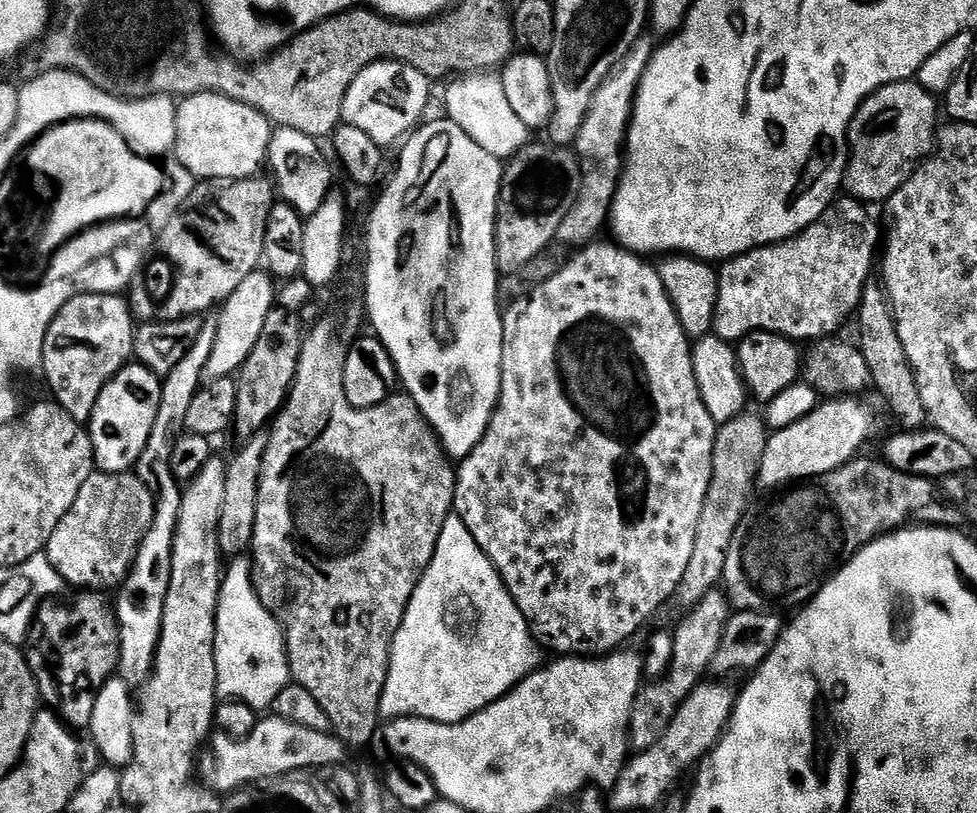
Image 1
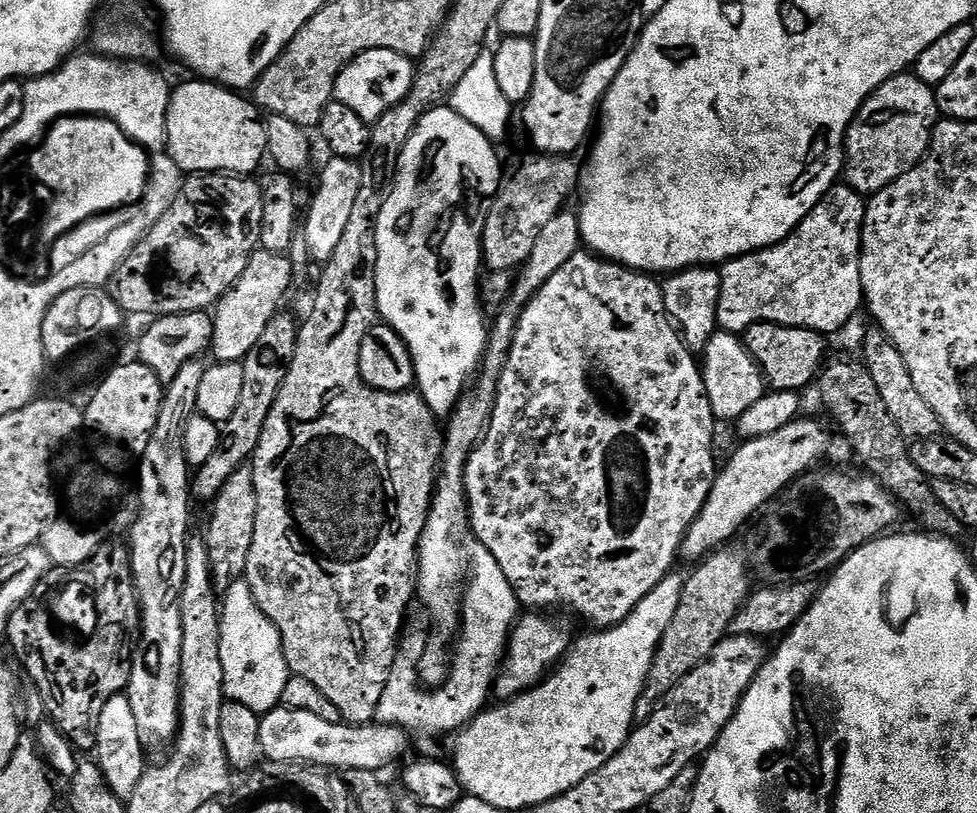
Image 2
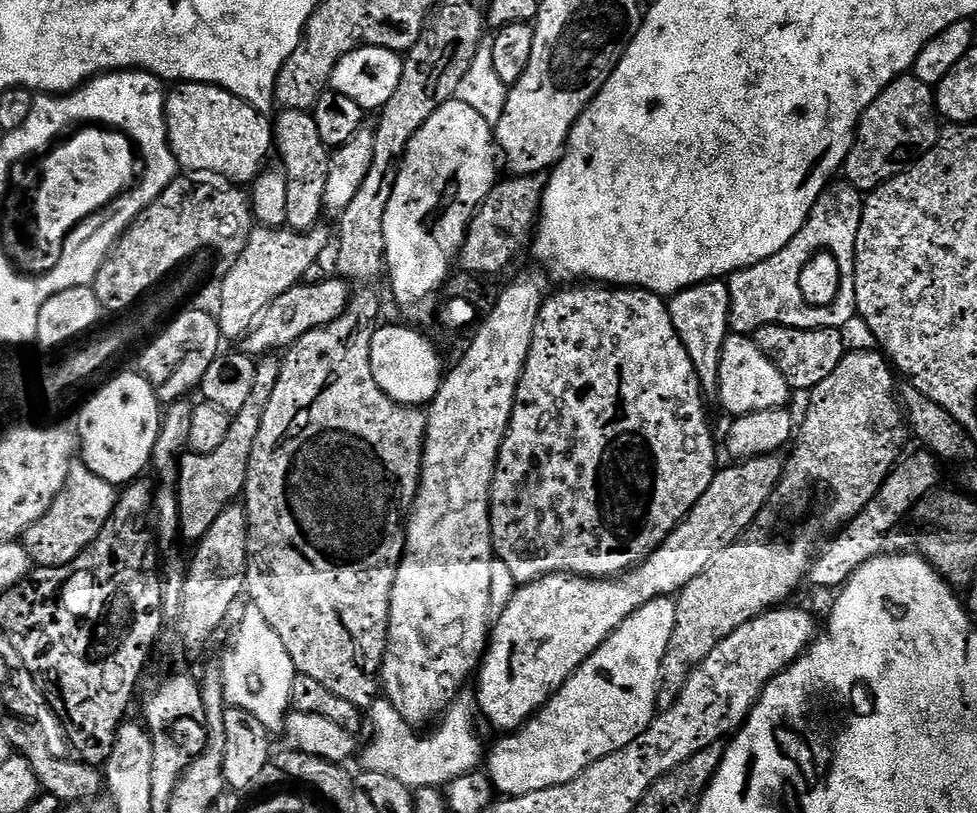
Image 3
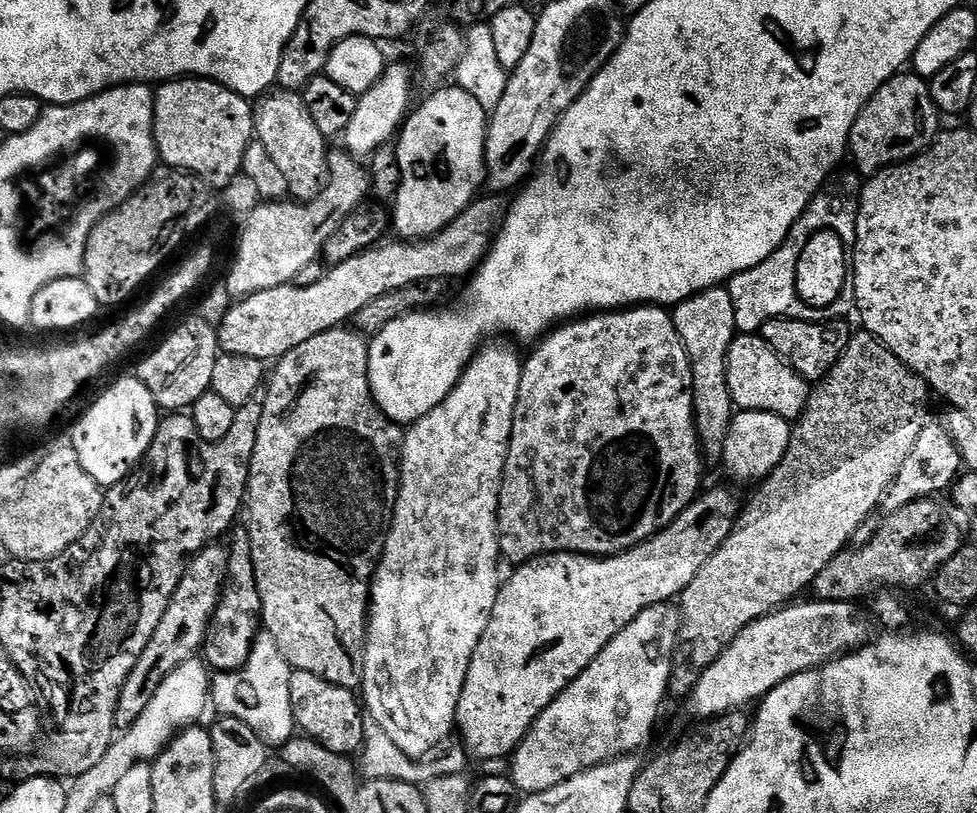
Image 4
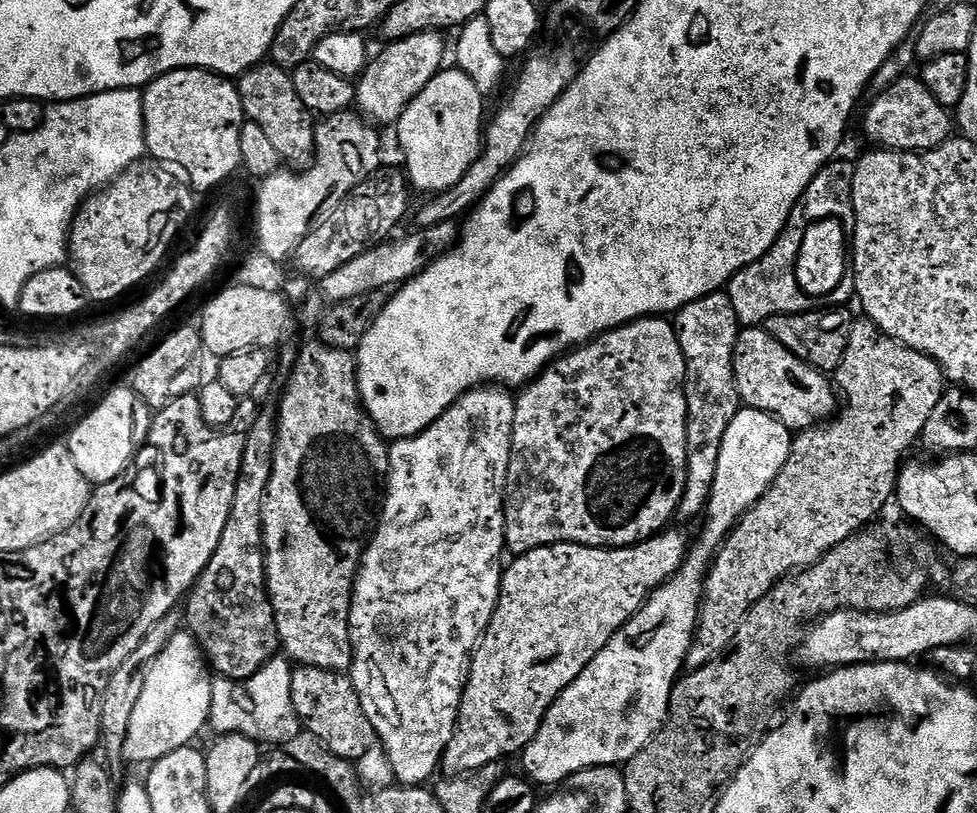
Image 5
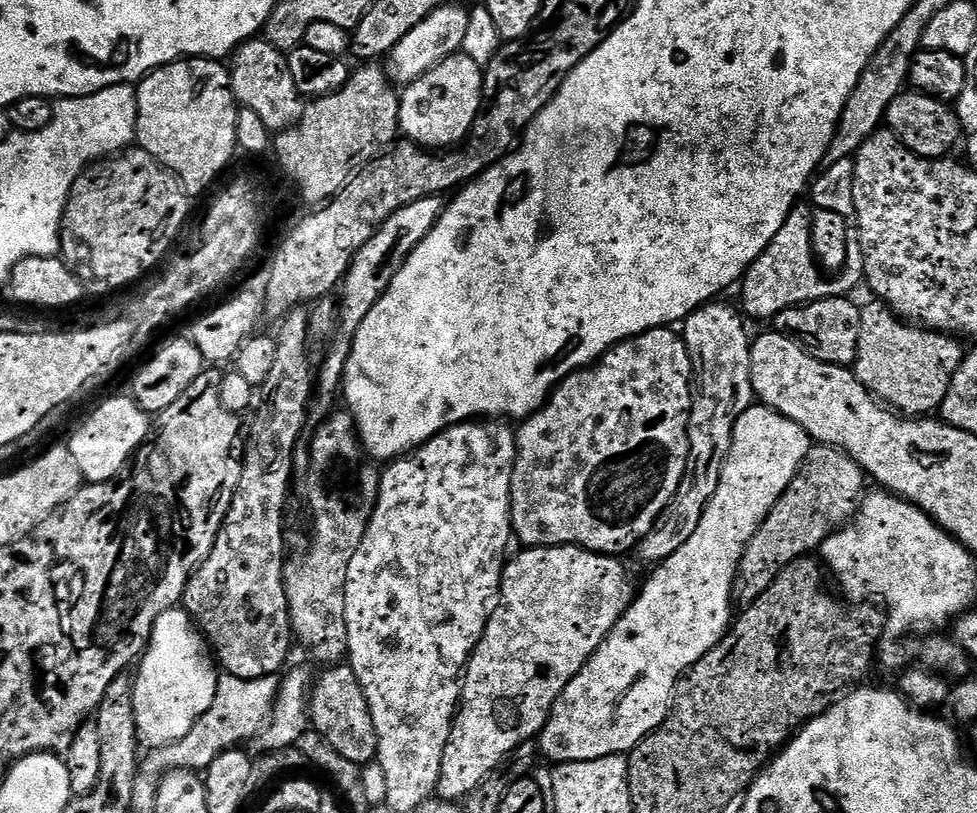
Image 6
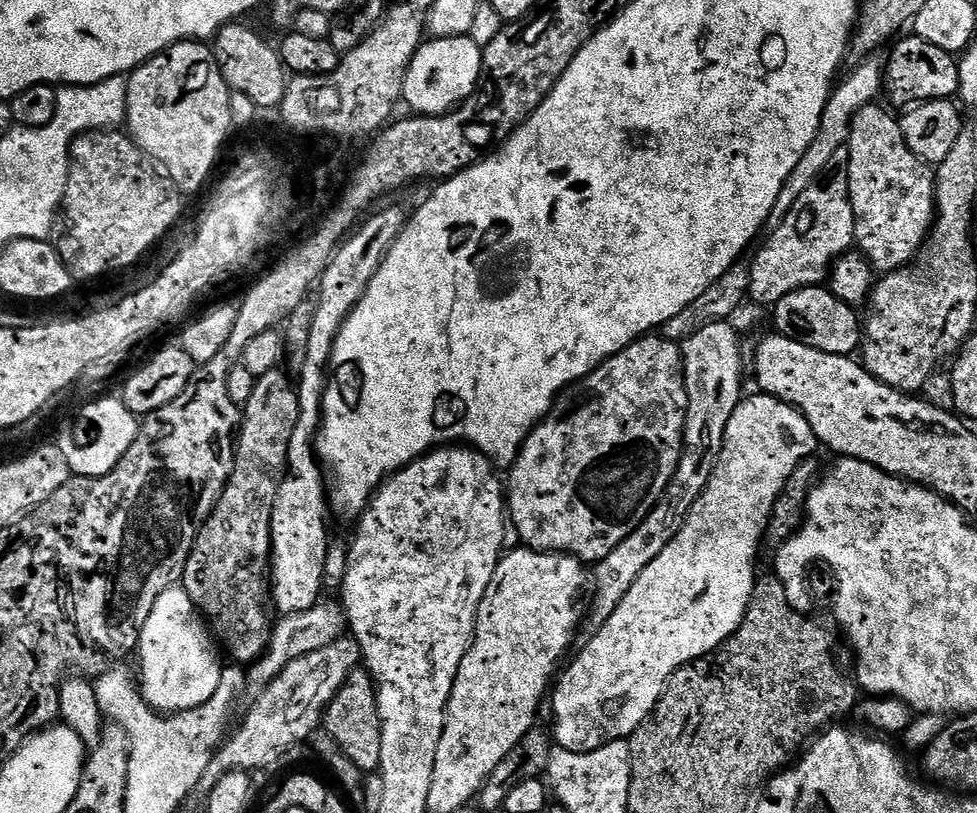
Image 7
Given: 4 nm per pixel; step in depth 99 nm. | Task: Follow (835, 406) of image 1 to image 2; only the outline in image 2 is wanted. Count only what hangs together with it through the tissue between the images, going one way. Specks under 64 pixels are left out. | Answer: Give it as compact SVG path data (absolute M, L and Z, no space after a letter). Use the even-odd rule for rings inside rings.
M797 418L791 424L782 426L782 430L771 432L765 436L754 436L743 441L744 444L728 460L728 465L721 467L716 473L716 480L712 483L712 493L708 495L708 501L702 506L702 510L696 516L684 536L684 546L682 549L683 559L696 560L700 562L709 554L717 551L763 504L768 504L776 495L779 497L785 491L791 480L796 480L816 459L820 456L820 451L828 444L828 436L820 429L820 424L816 420L804 420Z

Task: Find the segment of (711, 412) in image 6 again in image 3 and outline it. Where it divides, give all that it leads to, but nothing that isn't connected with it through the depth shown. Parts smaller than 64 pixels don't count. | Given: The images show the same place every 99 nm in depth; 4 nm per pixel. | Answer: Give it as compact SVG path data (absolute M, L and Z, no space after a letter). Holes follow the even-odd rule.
M723 279L710 280L707 284L696 284L676 293L667 301L670 318L674 322L674 330L686 346L686 354L690 354L690 362L694 362L696 377L703 395L711 398L717 395L718 366L722 358L722 346L730 335L728 311L730 310L730 294L727 283Z

